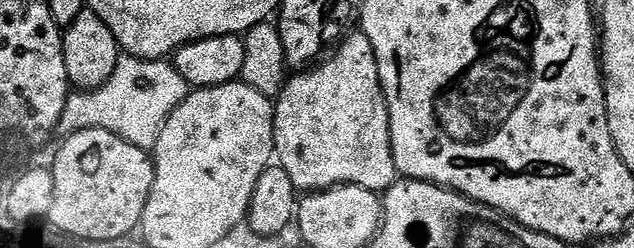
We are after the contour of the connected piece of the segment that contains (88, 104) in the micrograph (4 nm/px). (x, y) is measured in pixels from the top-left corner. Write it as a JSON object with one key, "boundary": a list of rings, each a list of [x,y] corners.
{"boundary":[[[121,56],[114,75],[102,87],[71,94],[62,111],[59,132],[67,135],[83,129],[105,129],[140,149],[155,150],[158,135],[166,127],[166,119],[188,97],[190,87],[176,70],[175,64],[163,61],[143,61]]]}

